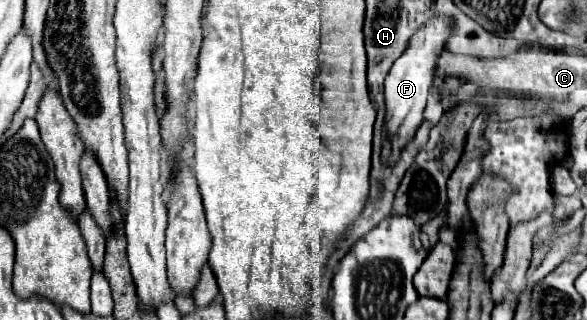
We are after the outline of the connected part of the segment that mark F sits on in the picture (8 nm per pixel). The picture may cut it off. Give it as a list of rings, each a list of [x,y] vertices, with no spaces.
[[[431,18],[423,24],[423,28],[411,38],[409,48],[395,60],[387,78],[385,78],[385,136],[387,138],[413,138],[415,130],[423,122],[425,102],[431,90],[431,70],[435,68],[435,58],[443,52],[445,40],[451,34],[449,18]]]

